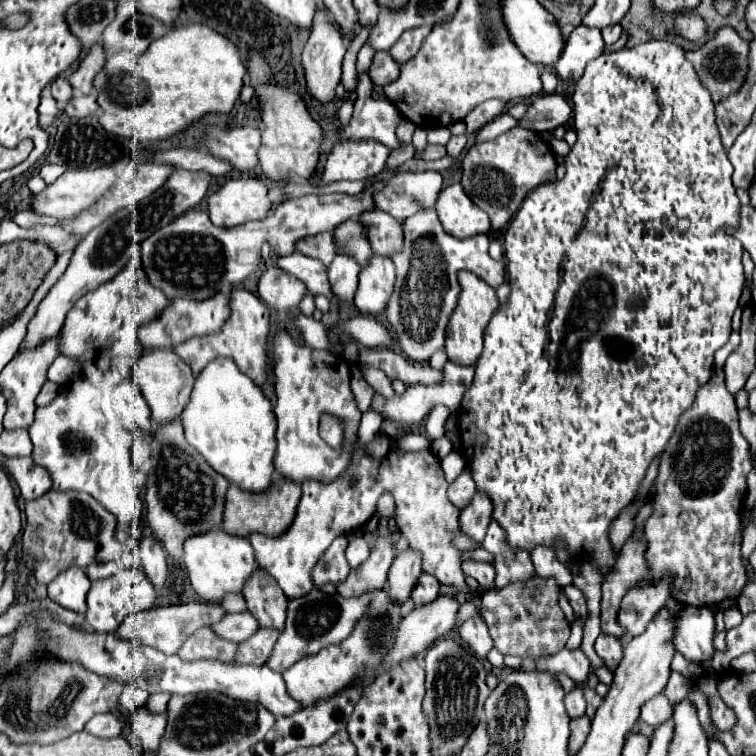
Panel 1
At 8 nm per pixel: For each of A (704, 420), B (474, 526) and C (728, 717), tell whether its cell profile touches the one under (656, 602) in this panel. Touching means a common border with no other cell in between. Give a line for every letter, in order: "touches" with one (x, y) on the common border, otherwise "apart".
A: touches (657, 584)
B: apart
C: apart

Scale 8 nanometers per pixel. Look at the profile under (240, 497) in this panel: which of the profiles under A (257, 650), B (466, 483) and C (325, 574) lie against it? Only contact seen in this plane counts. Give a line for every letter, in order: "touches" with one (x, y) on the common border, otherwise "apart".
A: apart
B: touches (289, 523)
C: apart

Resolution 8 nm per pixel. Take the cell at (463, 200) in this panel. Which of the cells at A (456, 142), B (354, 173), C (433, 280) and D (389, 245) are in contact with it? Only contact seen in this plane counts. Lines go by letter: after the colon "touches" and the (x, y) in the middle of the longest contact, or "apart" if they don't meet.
A: apart
B: apart
C: touches (453, 235)
D: apart

